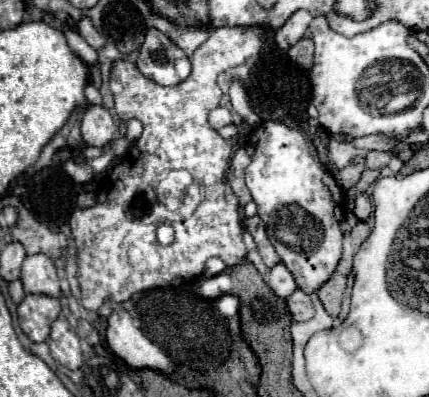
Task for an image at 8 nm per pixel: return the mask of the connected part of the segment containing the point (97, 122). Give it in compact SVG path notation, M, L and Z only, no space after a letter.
M89 104L85 108L83 120L81 120L81 134L87 146L99 146L99 148L107 146L113 140L115 130L117 126L113 122L113 116L105 106Z

